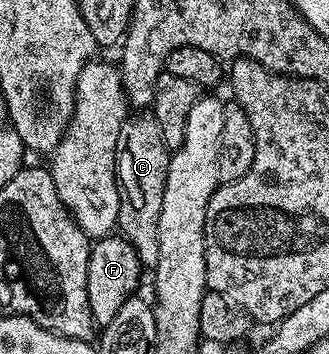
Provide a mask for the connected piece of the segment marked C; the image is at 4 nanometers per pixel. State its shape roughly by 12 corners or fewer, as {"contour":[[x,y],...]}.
{"contour":[[152,112],[119,133],[116,228],[159,263],[171,151]]}

